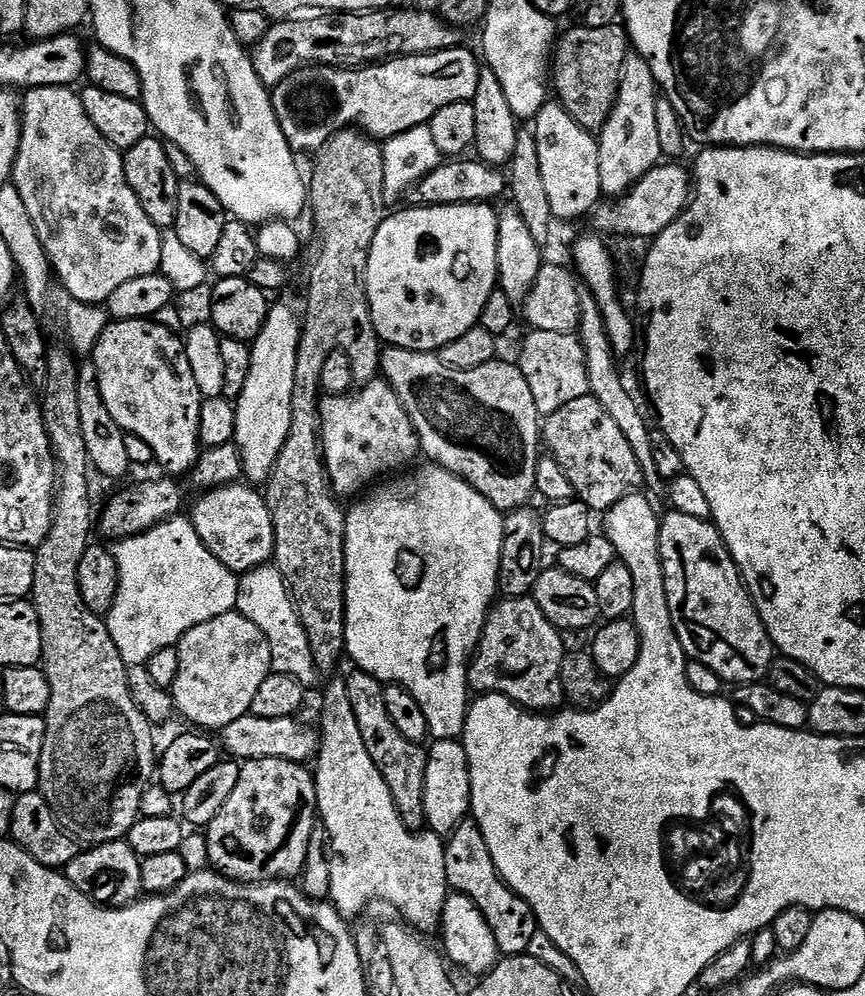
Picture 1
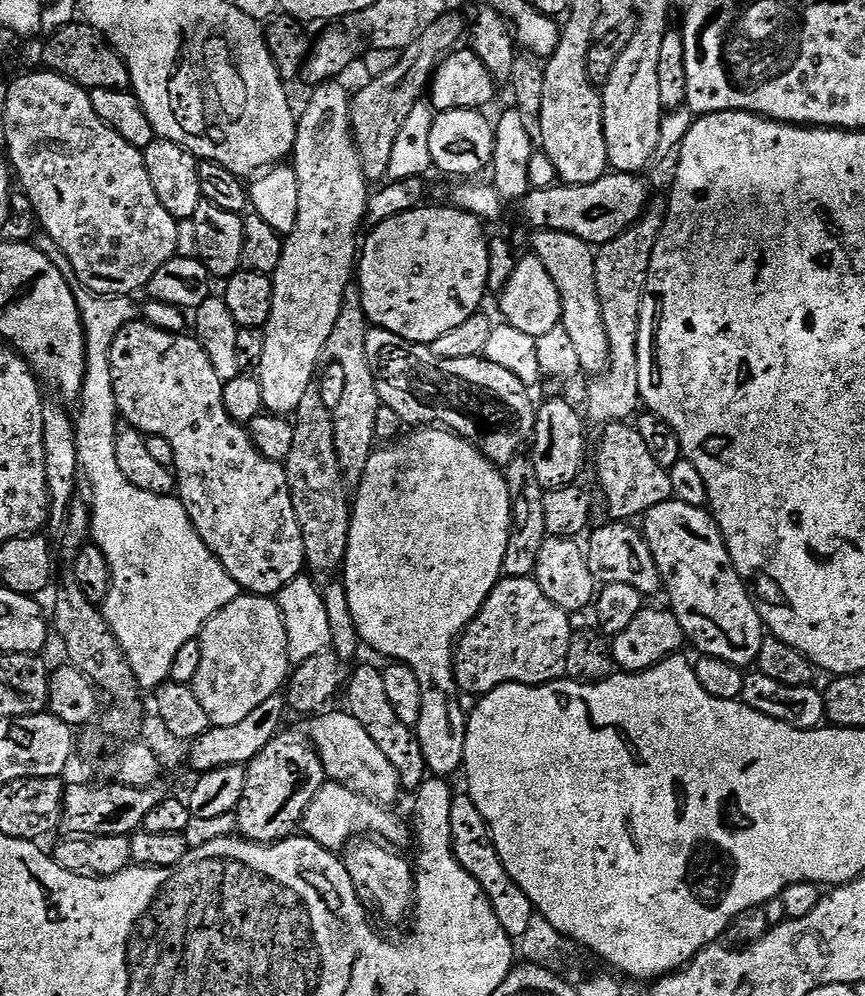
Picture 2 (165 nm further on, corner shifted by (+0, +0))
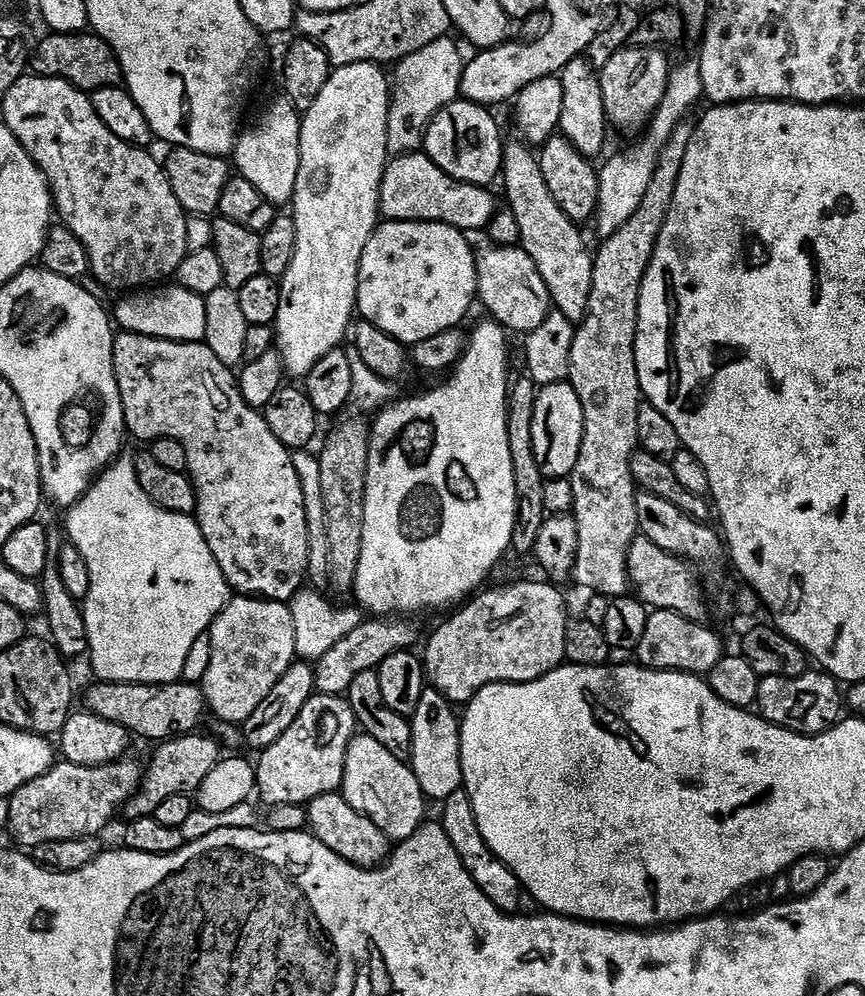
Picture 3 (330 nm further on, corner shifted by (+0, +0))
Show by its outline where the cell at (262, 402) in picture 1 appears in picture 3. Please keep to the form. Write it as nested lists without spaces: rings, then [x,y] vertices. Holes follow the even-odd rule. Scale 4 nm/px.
[[[370,60],[339,65],[328,77],[326,86],[322,86],[320,93],[307,105],[300,121],[300,165],[290,208],[290,215],[296,222],[296,249],[282,277],[282,299],[274,325],[275,347],[283,361],[283,371],[289,377],[307,377],[323,356],[337,351],[345,343],[344,335],[347,332],[349,335],[354,324],[352,312],[354,316],[357,311],[362,254],[382,220],[380,187],[390,163],[386,138],[390,76],[380,68],[383,67],[379,63]]]

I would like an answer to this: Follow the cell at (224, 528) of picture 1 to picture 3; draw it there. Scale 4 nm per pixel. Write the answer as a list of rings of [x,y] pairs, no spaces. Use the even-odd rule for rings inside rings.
[[[121,331],[114,342],[114,370],[124,403],[127,431],[145,442],[164,436],[182,442],[188,455],[186,471],[196,486],[194,519],[222,566],[229,585],[240,594],[291,601],[305,587],[304,575],[312,556],[304,484],[292,461],[293,453],[278,440],[263,415],[244,400],[233,369],[223,364],[208,349],[207,343],[163,340]]]

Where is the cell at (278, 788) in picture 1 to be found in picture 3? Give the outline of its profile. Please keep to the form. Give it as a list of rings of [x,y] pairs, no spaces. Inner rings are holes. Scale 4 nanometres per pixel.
[[[315,694],[311,696],[302,708],[302,712],[298,714],[298,718],[295,718],[294,724],[290,726],[280,738],[278,738],[278,742],[274,742],[269,748],[265,748],[259,753],[260,760],[258,759],[258,763],[256,764],[256,786],[258,789],[258,796],[261,796],[261,798],[268,803],[268,806],[275,806],[277,804],[303,804],[307,806],[312,803],[314,798],[318,798],[327,792],[337,791],[344,782],[346,758],[348,757],[348,743],[352,741],[353,736],[357,735],[357,732],[358,719],[356,711],[352,709],[352,703],[348,701],[348,699],[344,696],[326,696],[323,694]]]

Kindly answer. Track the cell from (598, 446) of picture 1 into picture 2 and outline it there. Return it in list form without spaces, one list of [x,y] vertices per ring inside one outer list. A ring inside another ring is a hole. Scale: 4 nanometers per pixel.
[[[611,423],[603,429],[600,445],[596,448],[596,476],[608,503],[608,512],[613,521],[632,522],[643,517],[654,506],[673,499],[668,469],[654,462],[654,454],[642,442],[642,434],[631,423]]]

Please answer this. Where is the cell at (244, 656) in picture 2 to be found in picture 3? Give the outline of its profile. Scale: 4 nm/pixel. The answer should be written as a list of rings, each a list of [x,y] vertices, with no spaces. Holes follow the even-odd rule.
[[[240,594],[229,599],[225,608],[212,623],[210,629],[212,638],[212,658],[210,670],[206,670],[202,687],[207,707],[217,717],[217,721],[225,724],[243,725],[258,710],[261,702],[268,697],[274,686],[294,661],[297,659],[295,648],[296,630],[292,609],[287,603],[267,598],[253,598],[248,594]]]

